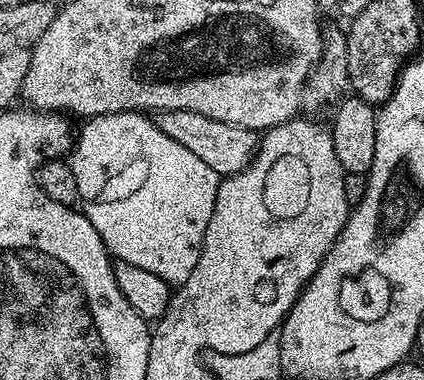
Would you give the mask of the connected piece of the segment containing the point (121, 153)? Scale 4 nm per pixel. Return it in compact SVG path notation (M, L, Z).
M142 111L111 112L107 116L93 116L84 124L87 125L80 132L78 129L77 139L69 152L69 163L73 175L77 177L77 190L83 215L89 218L89 222L93 222L97 234L101 234L103 245L107 247L108 253L115 260L124 260L127 264L141 266L141 270L149 270L149 274L157 274L166 284L172 286L184 284L189 278L189 274L193 274L193 266L197 266L197 258L205 238L205 226L209 226L209 218L213 214L221 177L213 170L209 170L209 166L205 166L205 162L201 162L201 158L197 158L197 154L185 150L185 146L181 146L181 142L173 142L173 138L169 138L169 134L163 134L161 130L157 130L154 119L148 118Z

